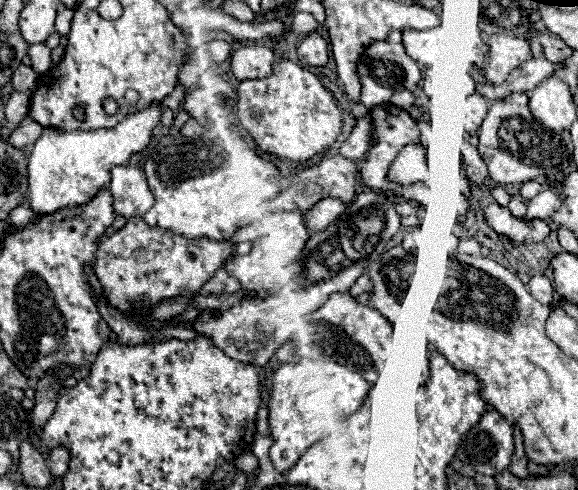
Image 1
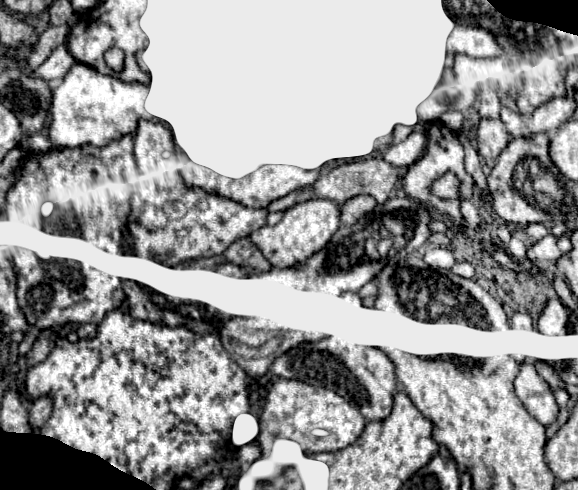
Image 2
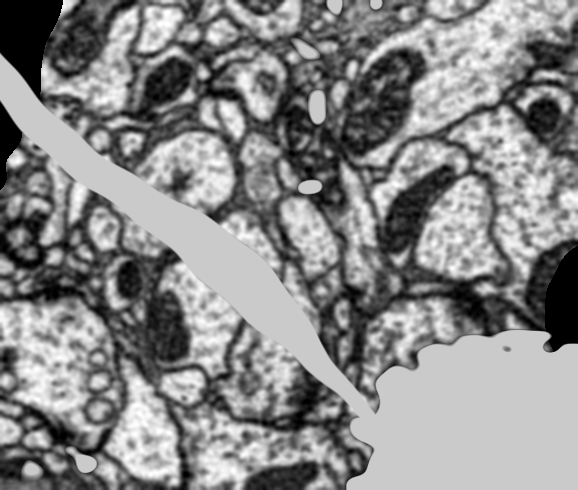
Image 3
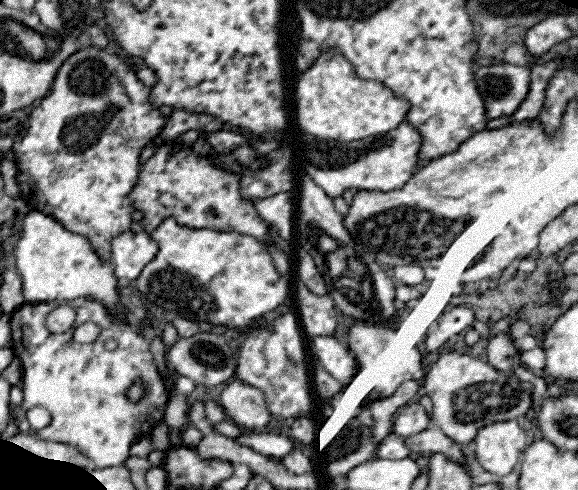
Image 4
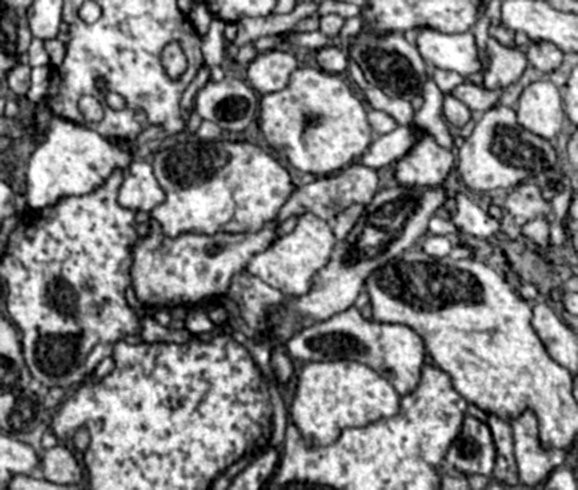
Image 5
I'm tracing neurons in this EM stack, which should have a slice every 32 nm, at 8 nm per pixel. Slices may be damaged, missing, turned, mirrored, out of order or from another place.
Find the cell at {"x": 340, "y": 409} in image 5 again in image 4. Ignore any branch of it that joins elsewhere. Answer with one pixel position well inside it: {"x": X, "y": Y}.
{"x": 331, "y": 103}

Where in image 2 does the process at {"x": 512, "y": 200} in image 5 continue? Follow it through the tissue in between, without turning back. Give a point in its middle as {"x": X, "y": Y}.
{"x": 537, "y": 231}

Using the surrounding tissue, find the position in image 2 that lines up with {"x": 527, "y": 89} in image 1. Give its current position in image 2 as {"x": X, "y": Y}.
{"x": 551, "y": 127}

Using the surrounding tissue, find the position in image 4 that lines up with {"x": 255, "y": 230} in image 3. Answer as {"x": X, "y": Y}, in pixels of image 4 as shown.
{"x": 271, "y": 277}

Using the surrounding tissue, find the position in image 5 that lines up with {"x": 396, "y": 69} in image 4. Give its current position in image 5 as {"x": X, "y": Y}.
{"x": 374, "y": 444}

